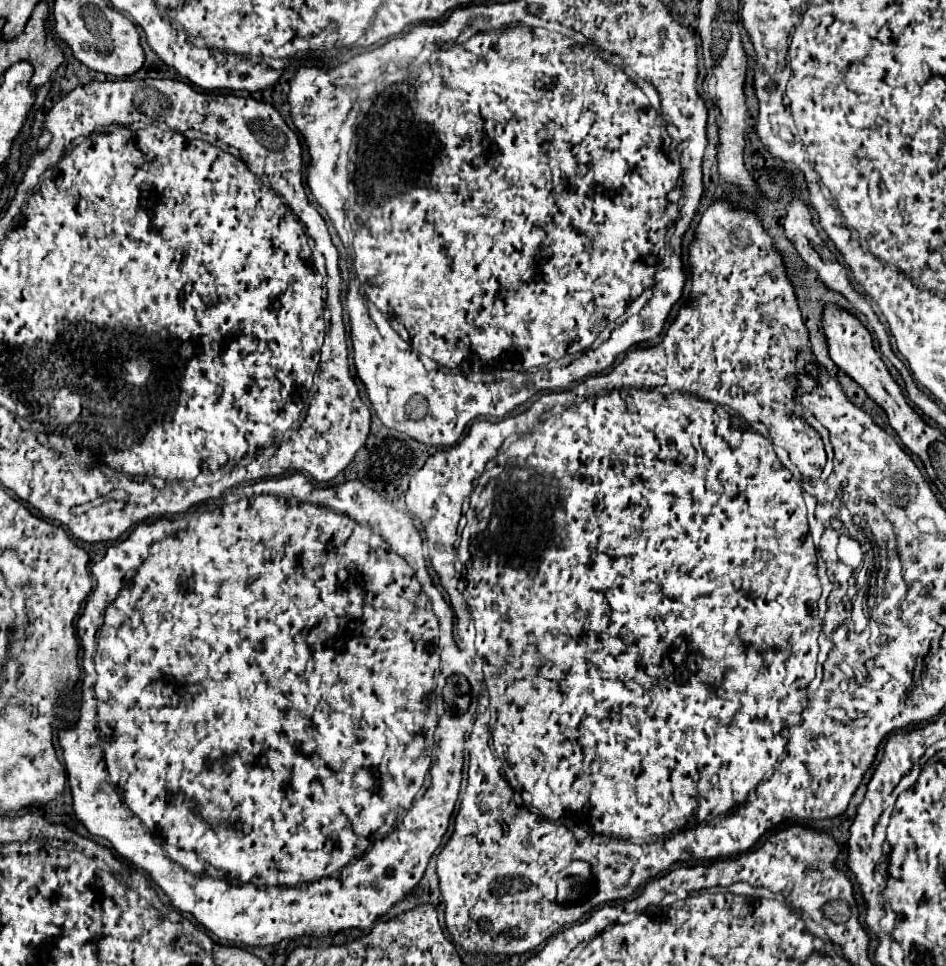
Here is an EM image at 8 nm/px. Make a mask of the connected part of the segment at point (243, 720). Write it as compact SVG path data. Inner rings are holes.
M298 473L298 479L296 479L296 475L292 475L292 477L294 477L294 481L288 481L290 477L274 477L259 480L254 484L243 487L243 496L246 497L242 497L242 499L230 503L230 505L218 505L218 507L214 507L214 509L210 509L210 511L204 511L202 515L190 515L190 517L186 517L186 523L184 523L182 519L180 519L180 521L160 519L160 521L156 521L156 523L152 523L152 525L138 525L124 541L108 547L104 559L92 565L94 589L92 589L92 595L88 597L88 601L86 601L86 607L84 607L82 617L80 617L78 623L76 623L76 635L78 635L80 645L82 645L82 649L84 649L84 659L82 659L84 681L82 681L80 719L78 719L74 725L68 725L68 727L60 729L60 733L58 733L58 741L60 741L60 745L62 745L64 767L66 767L66 775L68 775L68 785L70 785L70 791L72 791L72 807L74 807L76 817L84 823L84 827L86 827L92 835L108 839L110 845L112 845L124 859L128 859L128 861L134 863L136 867L144 869L144 871L152 877L152 881L156 881L156 885L170 897L172 905L174 905L178 911L182 911L182 913L192 913L192 915L196 917L196 921L202 923L206 929L210 929L216 937L226 939L226 941L230 941L230 943L234 943L234 945L242 945L242 947L266 947L266 945L280 943L282 939L294 939L294 937L298 937L298 935L316 935L316 937L320 937L320 935L334 935L334 933L338 933L338 931L342 931L342 929L368 929L380 915L384 915L396 901L400 901L406 893L410 893L410 891L418 885L418 881L422 879L422 875L424 875L424 871L426 871L426 865L428 865L432 853L438 849L438 845L442 843L444 833L448 831L450 815L453 814L455 805L459 800L464 765L464 735L466 735L466 729L474 723L476 707L478 707L478 695L480 695L480 689L482 689L482 683L478 681L476 673L474 673L474 671L470 669L470 665L464 661L464 657L460 655L460 649L458 649L456 643L454 643L454 637L452 637L452 609L450 609L448 601L442 597L442 593L438 591L438 587L432 583L432 579L430 579L430 575L428 575L428 567L426 567L426 561L424 561L424 555L422 555L422 537L420 537L418 529L414 527L412 519L410 519L406 513L402 513L402 511L398 511L396 507L392 507L390 503L386 503L380 495L376 495L372 489L364 487L364 485L358 483L358 481L350 481L350 483L344 483L344 485L333 489L333 487L326 488L312 485L312 483L309 482L304 475L300 475L300 473ZM434 615L440 619L440 661L442 661L442 663L440 663L440 673L442 673L442 677L446 677L446 685L458 685L458 681L462 681L462 685L466 685L464 703L450 705L450 701L438 701L438 713L442 713L440 719L438 719L438 715L436 715L436 703L434 703L434 701L436 701L436 695L434 695L434 689L436 689L436 673L438 673L438 619L436 619ZM101 626L100 637L98 637L98 649L96 649L96 673L98 673L98 679L96 679L96 685L94 685L94 645L96 643L96 633ZM434 729L436 729L438 741L436 741L436 747L433 747L434 755L432 762L430 757L432 757L432 745L434 745ZM404 813L406 813L406 817L392 829L392 825L396 823L398 815L404 815ZM384 829L388 829L388 831L392 829L392 831L390 831L382 841L376 841L376 839L382 835Z

